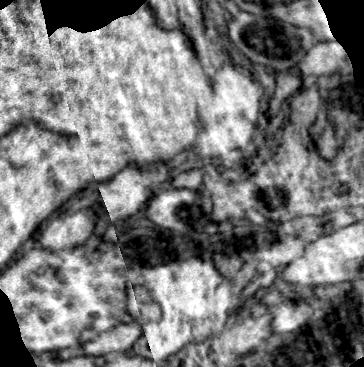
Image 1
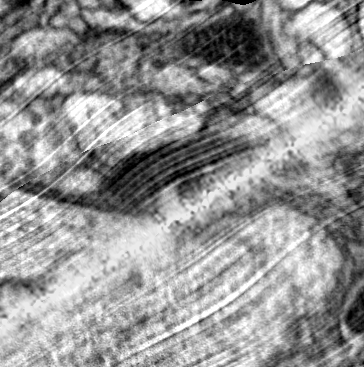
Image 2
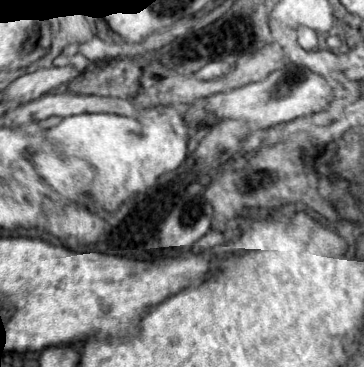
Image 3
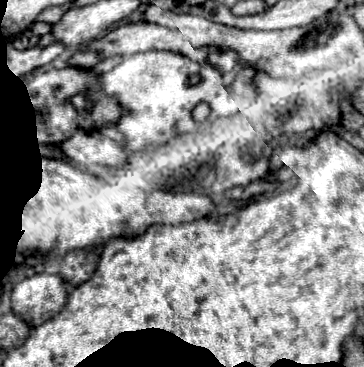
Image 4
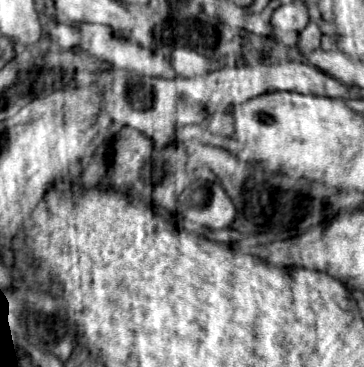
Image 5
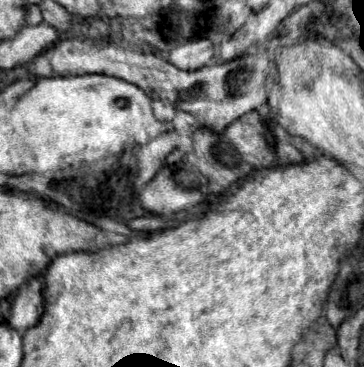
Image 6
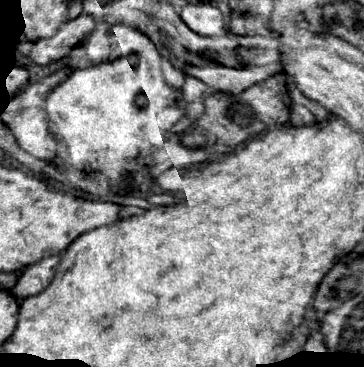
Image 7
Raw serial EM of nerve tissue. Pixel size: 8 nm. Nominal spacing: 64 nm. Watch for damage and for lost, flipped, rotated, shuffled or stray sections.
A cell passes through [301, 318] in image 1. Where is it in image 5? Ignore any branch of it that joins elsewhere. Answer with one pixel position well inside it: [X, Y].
[186, 63]

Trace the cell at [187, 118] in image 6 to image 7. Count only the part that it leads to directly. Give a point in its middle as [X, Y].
[192, 88]

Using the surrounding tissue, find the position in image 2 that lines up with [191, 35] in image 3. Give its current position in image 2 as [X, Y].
[192, 31]

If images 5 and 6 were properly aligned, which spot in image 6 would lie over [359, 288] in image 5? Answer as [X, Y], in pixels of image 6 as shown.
[30, 276]

